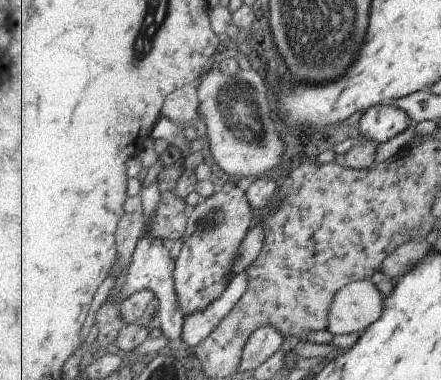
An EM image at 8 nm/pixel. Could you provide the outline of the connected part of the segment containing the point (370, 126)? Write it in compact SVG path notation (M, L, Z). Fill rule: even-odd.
M386 104L365 112L356 126L362 134L360 139L366 138L380 143L408 132L414 125L412 116L406 114L402 108L396 104Z

